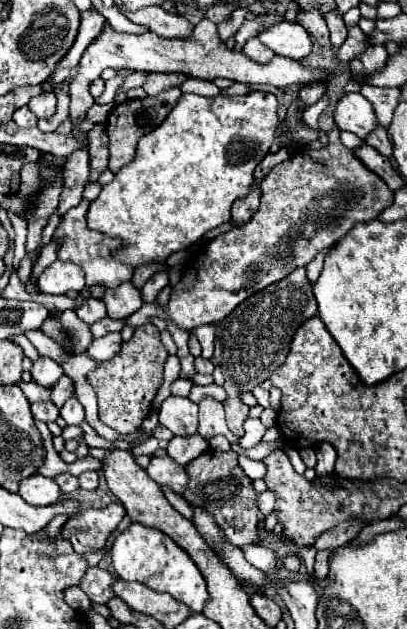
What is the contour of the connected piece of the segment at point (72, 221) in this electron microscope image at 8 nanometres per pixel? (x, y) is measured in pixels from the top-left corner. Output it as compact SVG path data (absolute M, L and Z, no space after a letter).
M84 198L78 206L70 208L58 228L54 230L54 236L52 236L52 242L58 246L58 260L62 262L72 262L72 264L78 264L84 268L84 276L86 276L86 286L94 286L94 284L102 284L106 288L118 288L118 284L126 282L132 278L132 272L134 268L124 268L122 264L116 264L112 258L110 258L110 252L112 248L118 248L118 240L110 240L110 236L98 232L98 230L90 230L86 226L86 210L88 210L88 200Z

